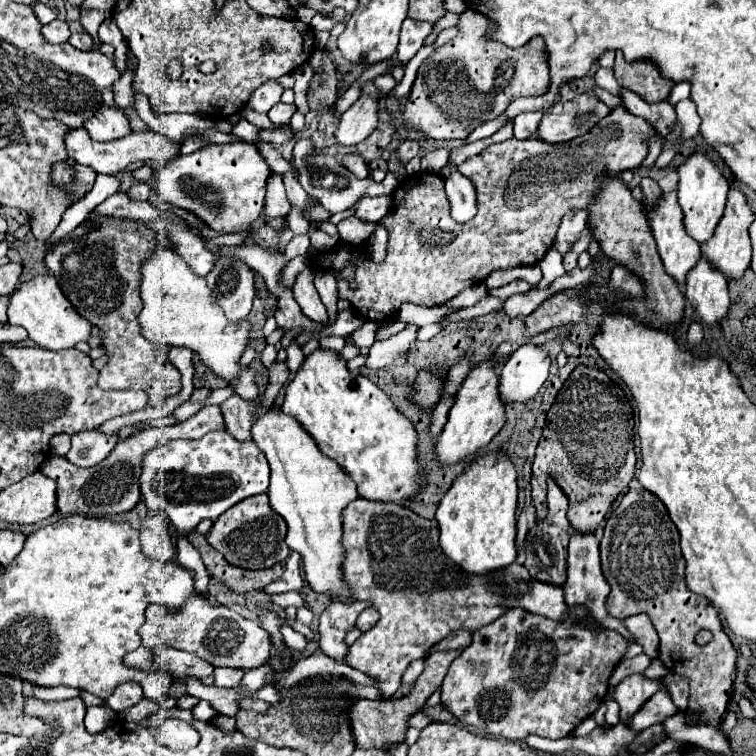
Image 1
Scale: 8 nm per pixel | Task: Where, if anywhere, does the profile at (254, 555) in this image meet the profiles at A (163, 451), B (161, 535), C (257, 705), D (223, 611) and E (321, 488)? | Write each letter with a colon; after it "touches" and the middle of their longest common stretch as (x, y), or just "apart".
A: touches (255, 494)
B: apart
C: apart
D: apart
E: touches (282, 518)

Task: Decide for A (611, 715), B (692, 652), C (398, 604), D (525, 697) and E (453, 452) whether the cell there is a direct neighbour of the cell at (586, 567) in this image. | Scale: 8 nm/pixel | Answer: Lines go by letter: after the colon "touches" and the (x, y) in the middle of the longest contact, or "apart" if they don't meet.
A: apart
B: touches (607, 583)
C: touches (563, 596)
D: touches (611, 629)
E: apart

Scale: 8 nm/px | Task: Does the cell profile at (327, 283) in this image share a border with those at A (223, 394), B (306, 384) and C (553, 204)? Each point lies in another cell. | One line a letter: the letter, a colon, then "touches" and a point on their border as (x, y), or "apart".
A: apart
B: apart
C: touches (334, 276)

